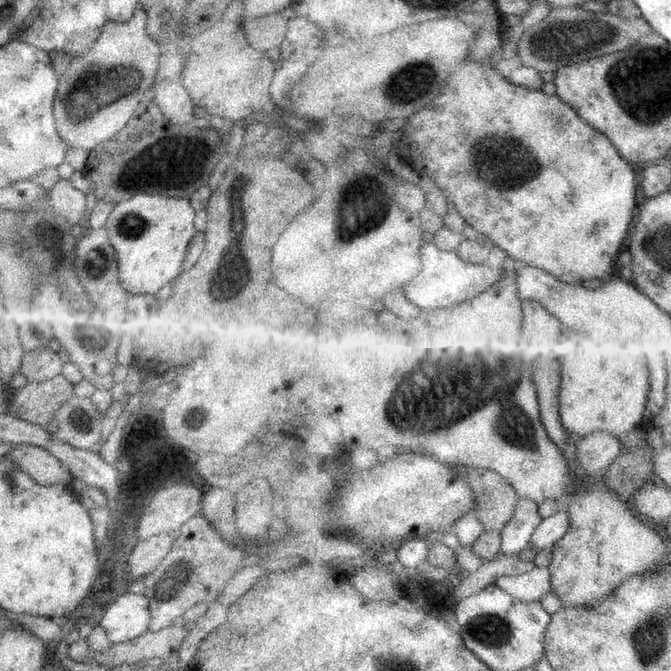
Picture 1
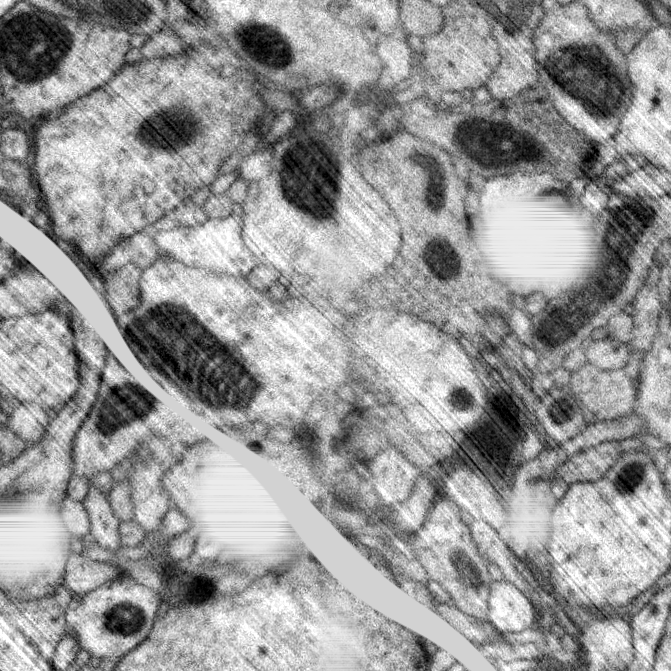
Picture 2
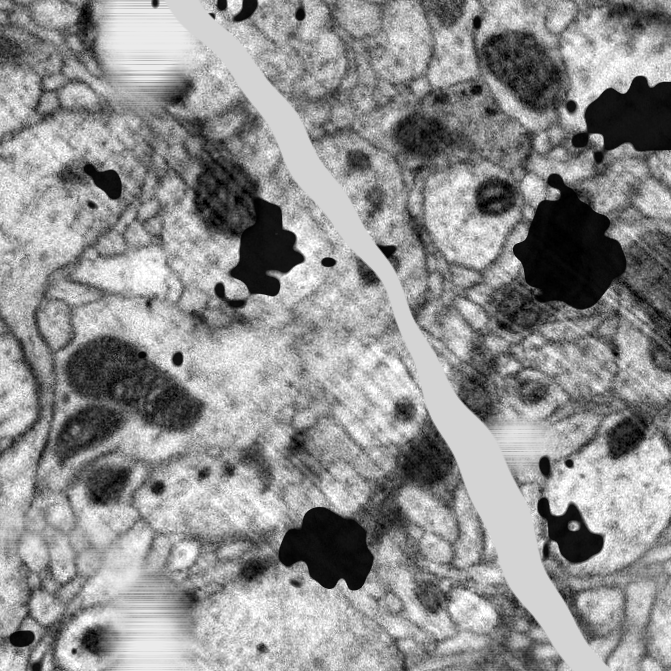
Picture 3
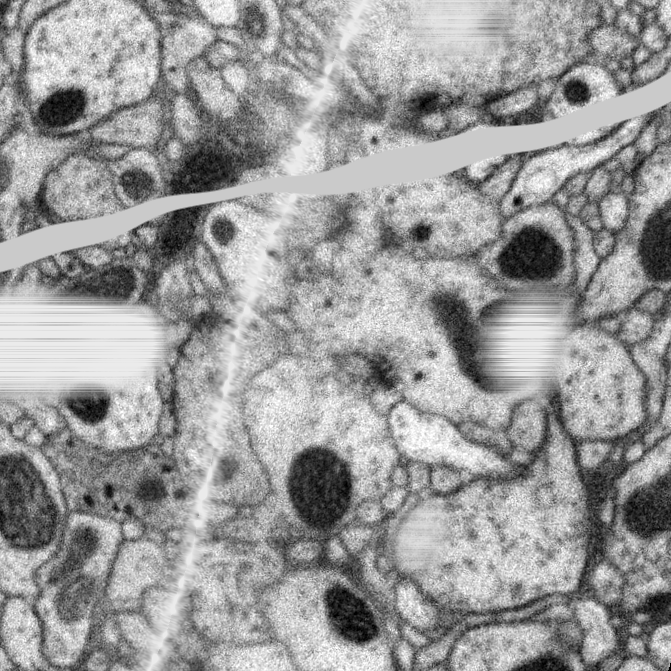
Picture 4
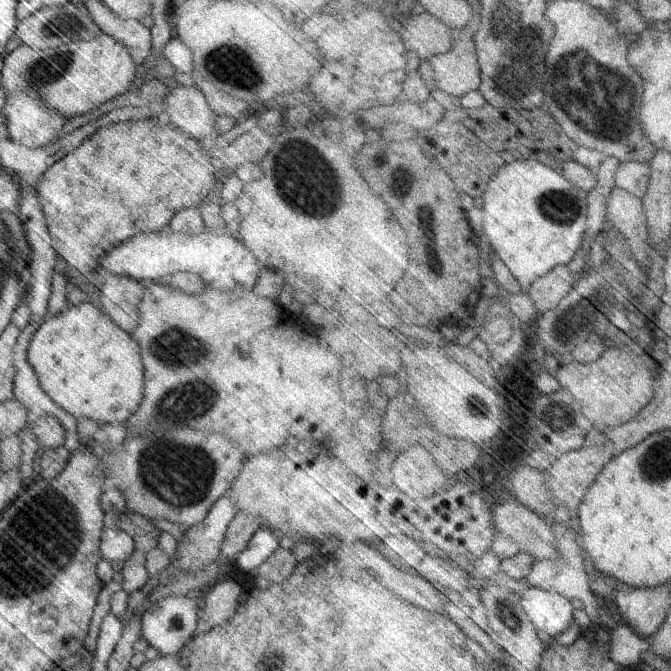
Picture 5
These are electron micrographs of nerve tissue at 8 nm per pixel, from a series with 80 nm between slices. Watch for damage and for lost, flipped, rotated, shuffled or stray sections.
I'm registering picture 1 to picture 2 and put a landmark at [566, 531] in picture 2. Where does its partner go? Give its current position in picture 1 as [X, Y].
[70, 536]

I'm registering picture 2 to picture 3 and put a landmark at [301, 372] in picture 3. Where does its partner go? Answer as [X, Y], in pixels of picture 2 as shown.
[363, 352]

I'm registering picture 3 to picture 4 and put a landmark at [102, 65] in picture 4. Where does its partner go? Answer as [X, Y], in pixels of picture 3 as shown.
[603, 486]

